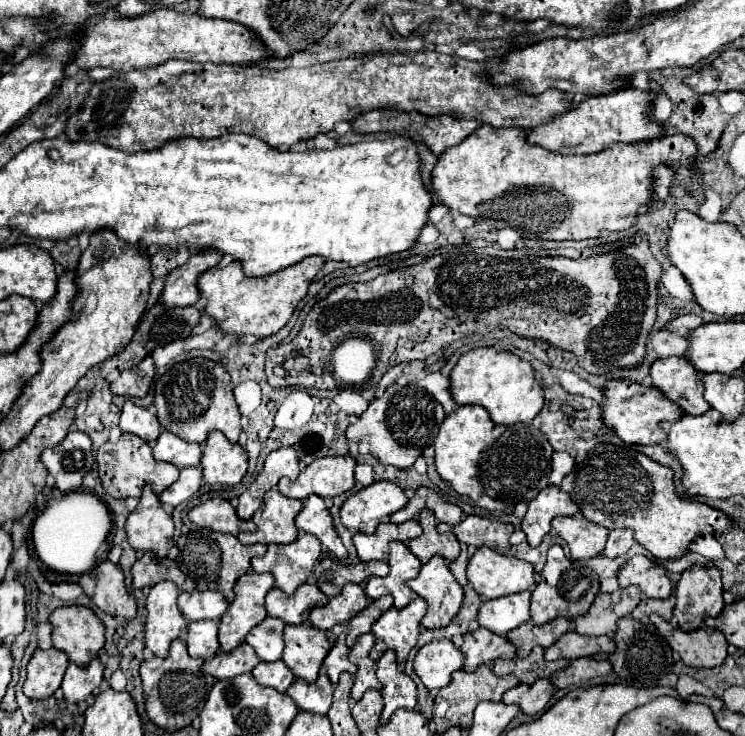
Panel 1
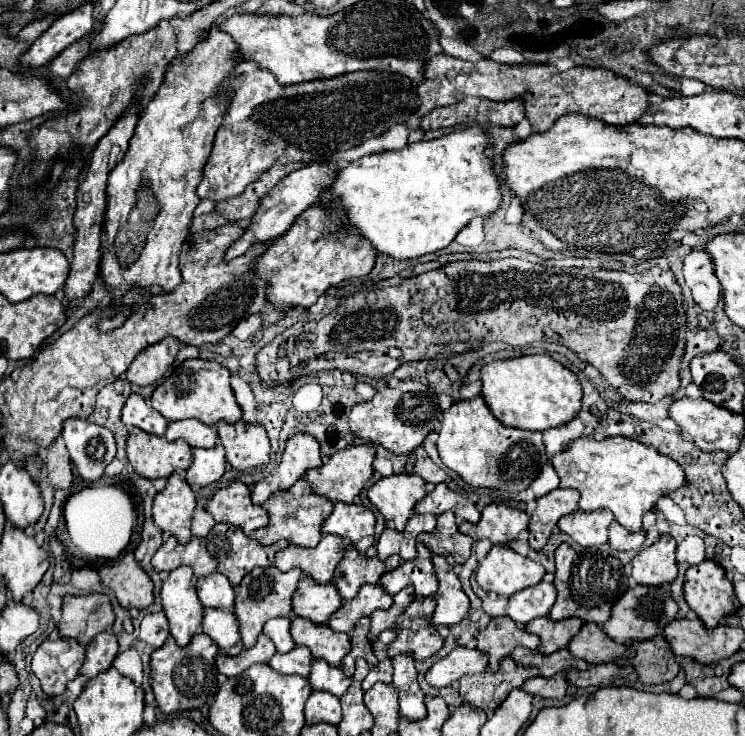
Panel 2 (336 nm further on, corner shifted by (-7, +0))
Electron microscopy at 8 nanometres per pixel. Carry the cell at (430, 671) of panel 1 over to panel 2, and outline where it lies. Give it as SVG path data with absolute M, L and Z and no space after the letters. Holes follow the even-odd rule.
M456 647L448 657L442 661L434 663L428 673L426 681L432 687L448 687L454 681L458 681L464 675L476 675L482 673L488 665L488 655L484 655L478 649L466 649L466 647Z

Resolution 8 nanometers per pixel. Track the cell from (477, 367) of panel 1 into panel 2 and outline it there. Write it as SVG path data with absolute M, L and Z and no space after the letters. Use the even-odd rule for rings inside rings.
M524 355L506 361L492 361L482 367L482 397L494 417L506 427L546 431L570 423L582 407L582 387L568 367L548 355Z

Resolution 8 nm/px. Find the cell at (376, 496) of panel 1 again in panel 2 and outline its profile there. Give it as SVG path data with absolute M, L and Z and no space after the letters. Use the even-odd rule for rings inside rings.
M390 475L382 477L368 491L368 499L384 515L390 527L404 531L414 505L426 495L426 481L418 475Z

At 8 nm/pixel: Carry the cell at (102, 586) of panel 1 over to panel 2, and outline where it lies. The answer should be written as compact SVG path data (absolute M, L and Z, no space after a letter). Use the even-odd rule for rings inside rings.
M126 553L114 565L102 567L100 579L102 585L116 593L118 603L124 609L146 609L154 603L154 583L140 567L140 563L136 563L134 553Z

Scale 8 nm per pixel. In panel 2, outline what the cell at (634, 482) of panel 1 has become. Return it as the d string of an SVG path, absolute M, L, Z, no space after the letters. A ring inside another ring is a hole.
M626 437L574 439L562 453L552 457L552 465L560 477L560 487L580 491L578 507L582 511L610 509L616 521L630 531L642 529L642 515L648 509L654 509L660 495L684 485L684 469L676 461Z

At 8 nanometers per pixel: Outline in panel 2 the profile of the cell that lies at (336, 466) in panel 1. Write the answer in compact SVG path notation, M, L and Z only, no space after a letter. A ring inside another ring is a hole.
M370 443L358 445L358 447L348 447L348 449L344 449L344 451L334 453L334 455L328 459L328 463L310 469L310 471L304 475L304 479L308 479L308 481L312 483L312 489L314 489L318 495L324 495L324 497L332 499L334 503L336 503L336 501L352 503L352 501L360 495L360 491L364 489L364 485L368 483L368 479L370 479L372 473L374 473L374 467L372 467L374 455L376 455L376 449L374 449L374 445L370 445Z

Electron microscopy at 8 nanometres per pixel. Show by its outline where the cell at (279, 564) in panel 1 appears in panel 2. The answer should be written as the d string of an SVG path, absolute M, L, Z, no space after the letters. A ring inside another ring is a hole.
M324 535L314 549L304 549L290 545L276 553L276 567L280 571L290 571L300 567L306 575L318 583L328 583L334 575L336 565L342 561L346 551L344 539L338 535Z

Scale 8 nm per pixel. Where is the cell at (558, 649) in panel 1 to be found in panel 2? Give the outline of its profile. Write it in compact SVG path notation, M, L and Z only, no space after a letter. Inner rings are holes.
M584 623L568 649L576 659L584 659L588 663L608 663L620 657L632 657L630 647L612 641L596 623Z

